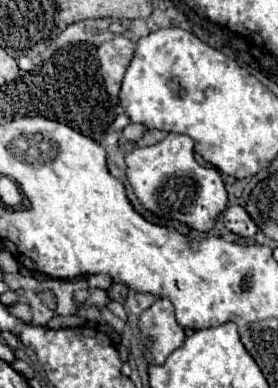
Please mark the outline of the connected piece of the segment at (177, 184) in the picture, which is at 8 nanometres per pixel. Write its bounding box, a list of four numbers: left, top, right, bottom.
[125,134,227,232]

